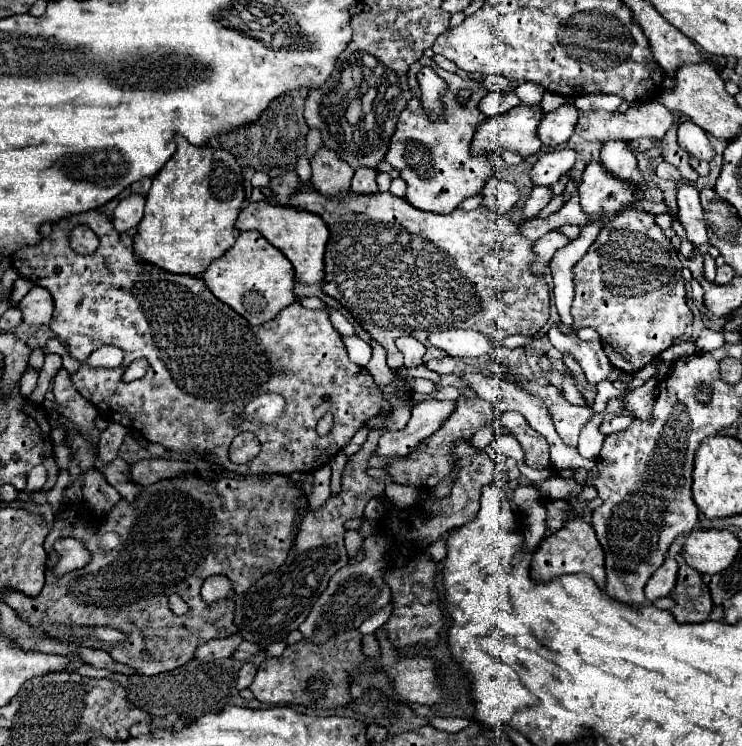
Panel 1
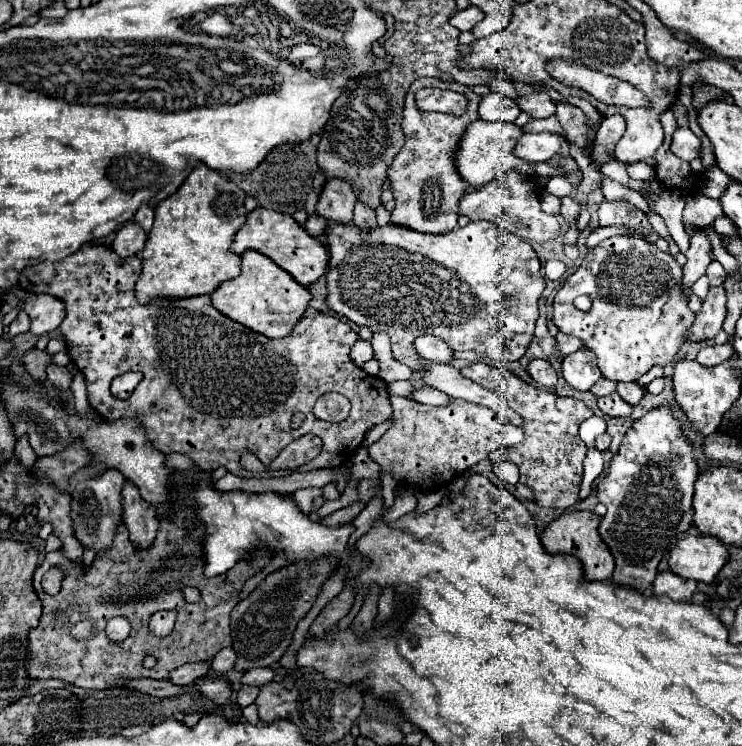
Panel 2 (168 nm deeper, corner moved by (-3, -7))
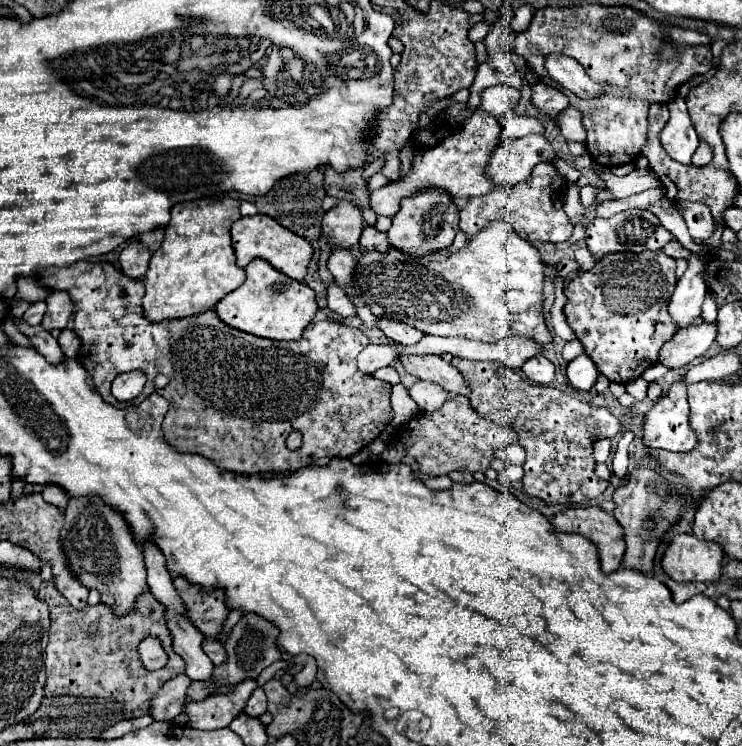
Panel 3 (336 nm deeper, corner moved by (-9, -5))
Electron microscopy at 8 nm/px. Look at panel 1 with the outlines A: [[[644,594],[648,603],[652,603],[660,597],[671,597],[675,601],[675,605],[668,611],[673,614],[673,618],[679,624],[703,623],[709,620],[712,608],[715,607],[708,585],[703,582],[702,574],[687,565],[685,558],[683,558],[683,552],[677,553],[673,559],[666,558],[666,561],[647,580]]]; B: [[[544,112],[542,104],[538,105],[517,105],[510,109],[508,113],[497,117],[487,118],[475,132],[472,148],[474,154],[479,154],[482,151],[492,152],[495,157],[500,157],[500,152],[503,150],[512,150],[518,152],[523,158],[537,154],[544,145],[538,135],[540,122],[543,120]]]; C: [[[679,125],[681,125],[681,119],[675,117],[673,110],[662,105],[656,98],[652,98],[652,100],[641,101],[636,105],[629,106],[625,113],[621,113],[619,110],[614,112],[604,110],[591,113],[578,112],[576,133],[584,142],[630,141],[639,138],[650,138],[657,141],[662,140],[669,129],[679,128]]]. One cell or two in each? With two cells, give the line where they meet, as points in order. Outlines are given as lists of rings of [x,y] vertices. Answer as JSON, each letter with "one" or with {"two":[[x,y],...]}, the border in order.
{"A":{"two":[[674,558],[677,563],[676,581],[667,595]]},"B":"one","C":"one"}

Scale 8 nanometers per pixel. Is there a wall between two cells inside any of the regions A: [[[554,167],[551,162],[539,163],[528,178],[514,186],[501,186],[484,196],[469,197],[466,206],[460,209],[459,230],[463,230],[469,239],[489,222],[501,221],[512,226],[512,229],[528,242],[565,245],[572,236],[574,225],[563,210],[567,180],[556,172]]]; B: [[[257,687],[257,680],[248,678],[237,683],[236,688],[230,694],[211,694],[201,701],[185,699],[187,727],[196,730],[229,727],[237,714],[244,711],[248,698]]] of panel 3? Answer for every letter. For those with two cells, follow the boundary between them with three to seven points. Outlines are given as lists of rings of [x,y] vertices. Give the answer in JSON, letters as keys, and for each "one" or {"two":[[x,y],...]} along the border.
{"A":"one","B":"one"}

